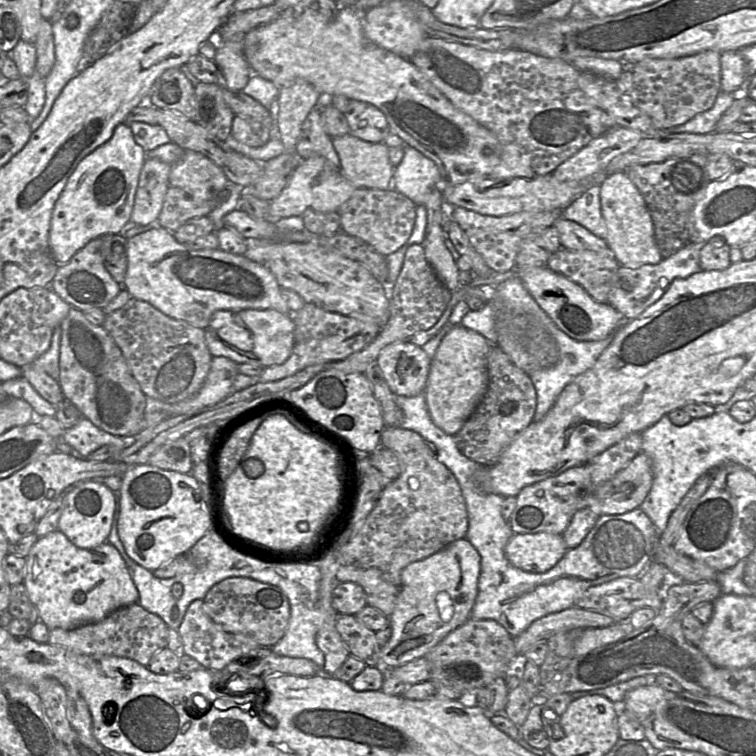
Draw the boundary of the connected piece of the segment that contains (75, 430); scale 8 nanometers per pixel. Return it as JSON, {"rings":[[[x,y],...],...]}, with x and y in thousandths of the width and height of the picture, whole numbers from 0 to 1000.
{"rings":[[[112,552],[95,566],[85,570],[82,582],[97,593],[98,601],[114,606],[122,598],[136,590],[148,590],[156,597],[171,593],[181,578],[156,578],[142,573]]]}

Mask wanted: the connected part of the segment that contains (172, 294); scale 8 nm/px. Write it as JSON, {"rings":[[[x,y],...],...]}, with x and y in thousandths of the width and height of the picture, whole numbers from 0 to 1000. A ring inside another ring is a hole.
{"rings":[[[212,300],[167,319],[168,357],[161,381],[218,417],[271,435],[284,411],[362,409],[386,415],[362,362],[348,349],[291,328],[254,331]]]}

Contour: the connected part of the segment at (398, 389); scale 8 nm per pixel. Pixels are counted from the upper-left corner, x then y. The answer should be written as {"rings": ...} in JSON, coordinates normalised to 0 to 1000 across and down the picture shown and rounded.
{"rings":[[[540,450],[509,458],[499,474],[517,519],[540,525],[562,519],[570,478],[556,458]]]}

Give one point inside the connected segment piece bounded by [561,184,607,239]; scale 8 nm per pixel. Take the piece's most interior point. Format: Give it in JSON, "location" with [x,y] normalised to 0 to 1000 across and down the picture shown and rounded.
{"location":[775,278]}

